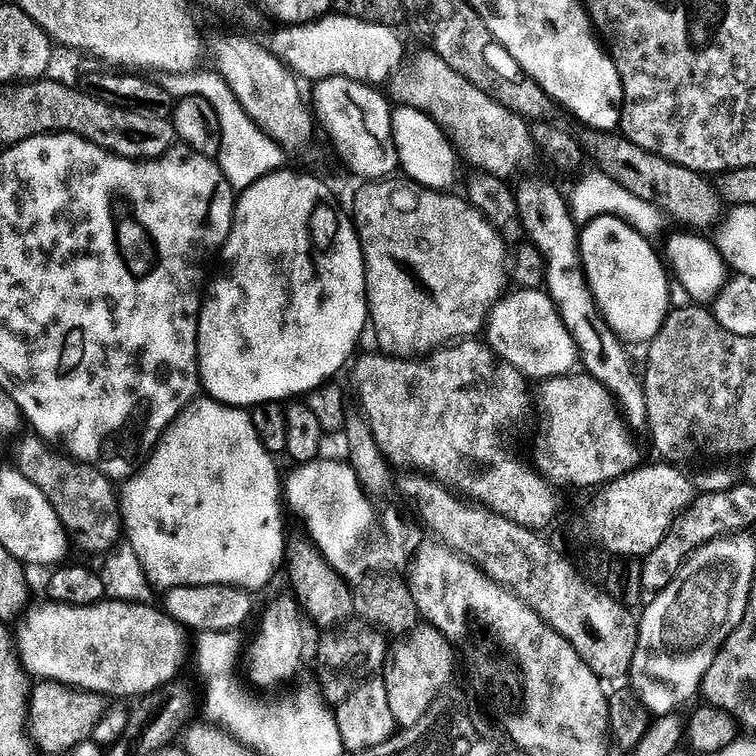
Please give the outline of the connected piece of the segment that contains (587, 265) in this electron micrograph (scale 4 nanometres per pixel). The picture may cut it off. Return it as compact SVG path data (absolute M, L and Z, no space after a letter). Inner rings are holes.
M600 216L583 225L578 239L579 263L602 318L604 314L605 322L621 336L621 341L647 345L658 334L673 303L668 293L670 272L665 261L656 257L647 239L616 216Z

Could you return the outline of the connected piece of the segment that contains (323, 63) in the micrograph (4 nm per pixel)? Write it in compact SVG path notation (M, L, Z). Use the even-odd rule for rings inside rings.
M334 12L329 15L323 16L318 21L312 21L311 24L304 25L291 25L285 29L286 32L286 49L283 52L280 52L281 59L285 62L286 66L290 68L295 75L305 78L308 80L312 80L311 82L319 82L321 80L325 80L328 77L348 77L351 80L363 80L367 83L371 83L372 79L376 78L376 84L378 83L378 78L382 78L384 76L384 62L386 64L390 64L390 56L394 56L394 54L398 54L398 44L396 39L399 38L400 34L397 29L382 26L381 24L376 23L368 23L362 19L354 19L349 16L343 16L340 13Z

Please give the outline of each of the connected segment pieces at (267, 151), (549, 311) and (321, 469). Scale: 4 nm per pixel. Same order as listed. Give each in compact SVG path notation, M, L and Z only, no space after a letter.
M200 72L185 75L182 82L188 90L195 95L206 98L210 106L214 106L214 114L218 114L220 123L220 175L226 184L235 190L249 188L254 182L258 182L263 176L272 172L281 171L285 167L285 149L277 144L259 128L252 120L250 114L242 108L241 102L235 97L234 90L230 88L224 77L212 72Z
M525 288L505 295L492 309L486 325L486 343L500 359L514 366L529 381L543 382L567 376L578 364L578 351L555 302L544 290Z
M317 458L313 461L295 467L294 472L284 482L284 498L289 506L298 514L299 518L306 522L305 531L308 533L310 540L315 543L316 547L321 551L323 557L327 560L331 567L338 564L340 566L340 556L346 550L352 550L360 538L360 528L364 526L366 520L370 520L370 510L368 508L372 504L369 499L362 497L358 491L358 476L352 465L347 462L336 460L324 460Z

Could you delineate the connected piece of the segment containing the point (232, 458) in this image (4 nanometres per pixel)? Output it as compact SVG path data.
M197 398L167 427L148 461L146 456L119 489L126 541L133 546L149 584L157 589L229 584L255 594L271 582L277 564L285 561L286 533L280 518L282 474L272 461L273 453L264 449L254 430L251 411Z

